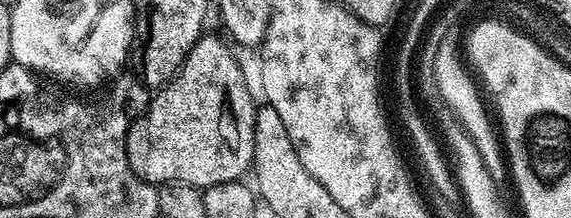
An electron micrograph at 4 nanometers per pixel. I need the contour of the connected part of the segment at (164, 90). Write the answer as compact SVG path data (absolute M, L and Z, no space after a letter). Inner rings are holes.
M210 33L203 34L169 83L157 88L150 106L131 122L126 152L130 168L139 180L155 185L187 183L205 189L217 183L241 180L245 176L242 174L251 170L254 162L256 102L250 96L250 87L242 76L237 57L230 52L231 44L222 39Z

